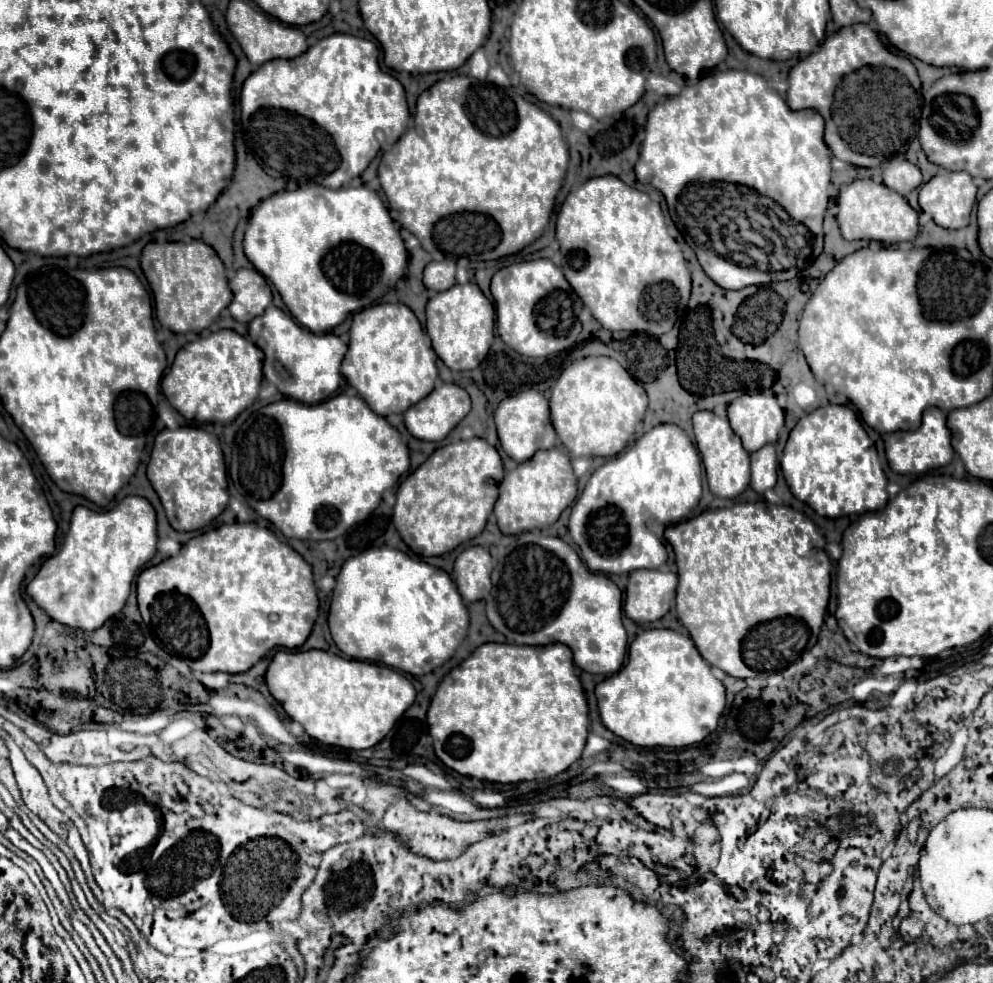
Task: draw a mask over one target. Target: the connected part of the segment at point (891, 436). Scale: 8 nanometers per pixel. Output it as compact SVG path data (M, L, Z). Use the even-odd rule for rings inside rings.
M930 407L924 411L922 425L916 431L896 431L884 435L886 443L886 459L890 469L896 473L924 473L930 469L944 467L952 461L954 449L950 445L950 429L946 427L946 413L938 407Z

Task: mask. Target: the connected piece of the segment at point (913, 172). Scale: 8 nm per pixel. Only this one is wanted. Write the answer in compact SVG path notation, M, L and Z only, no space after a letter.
M902 157L890 159L884 165L882 177L884 177L884 185L886 187L890 187L892 191L902 193L902 195L906 195L912 189L918 189L922 185L922 173L920 173L920 169L914 163L902 159Z

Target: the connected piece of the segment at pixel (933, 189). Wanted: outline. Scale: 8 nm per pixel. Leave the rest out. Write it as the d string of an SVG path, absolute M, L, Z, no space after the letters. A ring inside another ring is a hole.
M940 169L938 175L934 175L926 185L920 189L920 207L932 215L932 219L946 229L962 229L970 221L972 207L976 203L976 185L974 179L966 171L946 171Z

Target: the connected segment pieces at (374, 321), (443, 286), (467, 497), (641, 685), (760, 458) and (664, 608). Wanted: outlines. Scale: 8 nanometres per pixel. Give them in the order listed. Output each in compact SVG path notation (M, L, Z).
M382 303L362 309L352 317L350 345L342 361L342 375L360 393L370 409L382 417L390 413L404 413L408 407L424 399L438 377L434 363L434 349L420 321L404 303Z
M432 261L424 269L424 285L430 291L446 291L456 283L454 273L454 261Z
M474 437L442 445L400 483L392 521L404 543L416 555L432 557L450 553L484 529L498 499L502 479L502 459L488 441Z
M646 629L630 643L626 667L596 685L596 699L602 723L624 741L636 747L686 747L700 743L718 727L726 707L726 687L712 675L688 635L672 629Z
M766 445L760 451L752 453L752 489L756 493L764 493L776 485L778 461L774 445Z
M632 571L626 587L624 613L634 623L654 623L670 611L676 587L678 577L672 571Z

